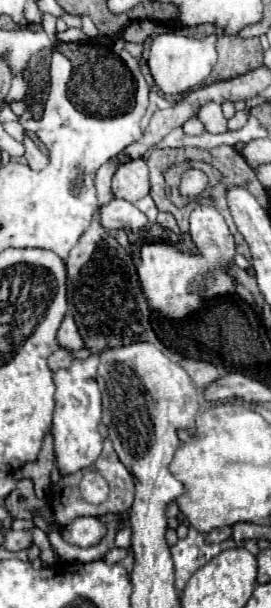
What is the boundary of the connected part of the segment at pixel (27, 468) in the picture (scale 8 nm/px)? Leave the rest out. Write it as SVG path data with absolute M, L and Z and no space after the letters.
M48 433L44 437L44 443L42 443L42 449L38 453L38 459L24 465L20 471L16 471L16 479L22 479L22 477L30 477L34 481L34 489L36 489L36 497L44 497L50 487L50 475L52 475L52 469L54 469L54 437L52 433Z

